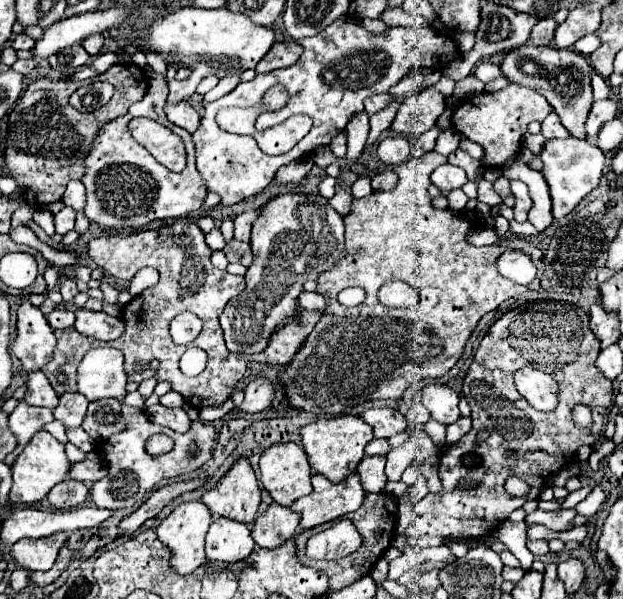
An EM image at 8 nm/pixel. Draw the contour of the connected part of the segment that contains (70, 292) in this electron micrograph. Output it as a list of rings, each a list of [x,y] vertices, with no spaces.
[[[63,278],[59,290],[61,290],[63,302],[71,302],[71,298],[77,294],[77,282],[73,278]]]

